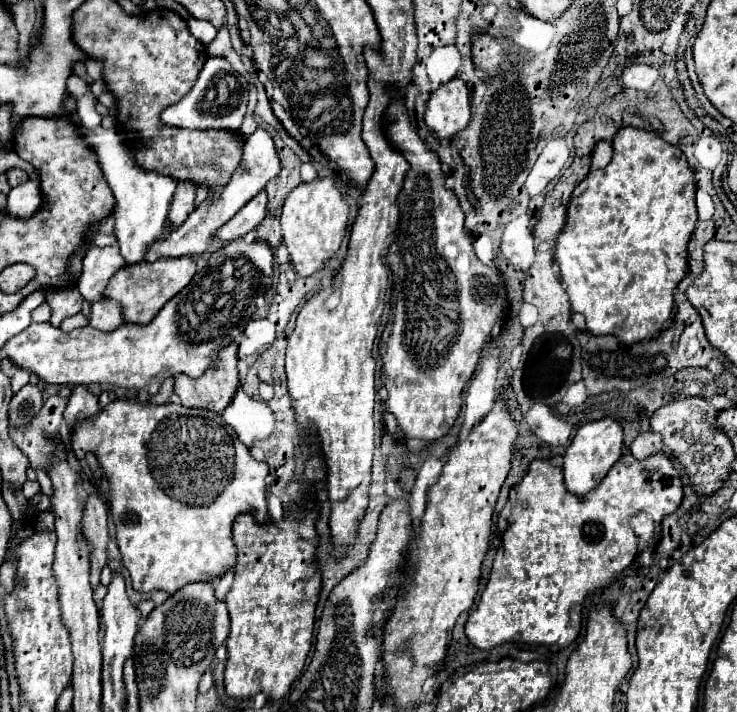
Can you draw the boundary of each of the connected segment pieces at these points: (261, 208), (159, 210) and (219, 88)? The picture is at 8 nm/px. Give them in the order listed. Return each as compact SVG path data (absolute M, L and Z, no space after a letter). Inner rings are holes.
M260 190L242 210L238 210L236 218L232 218L232 222L226 222L222 228L220 228L220 238L230 242L234 238L240 238L244 236L246 232L254 230L262 218L266 216L266 204L268 204L268 196L266 196L266 190Z
M80 126L80 130L86 144L92 150L96 150L98 164L116 198L114 216L116 216L116 238L120 244L120 254L126 260L126 264L138 264L144 260L148 248L154 242L158 242L166 232L166 216L168 216L172 194L178 184L168 176L146 172L144 168L136 166L130 146L126 148L126 138L122 138L114 126L112 128L100 126L98 130L92 132Z
M208 58L194 88L186 98L162 112L164 124L190 128L190 130L208 130L208 128L224 128L224 130L240 130L244 114L246 114L248 90L246 80L230 66L226 58Z

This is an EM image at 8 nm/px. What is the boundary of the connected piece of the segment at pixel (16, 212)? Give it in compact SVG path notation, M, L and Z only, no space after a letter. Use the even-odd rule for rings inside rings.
M30 180L28 184L11 188L7 195L6 212L14 218L28 218L36 208L40 208L40 202L42 202L40 186Z

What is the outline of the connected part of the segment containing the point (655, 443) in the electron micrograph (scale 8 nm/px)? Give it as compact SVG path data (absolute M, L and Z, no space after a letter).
M652 430L638 434L634 438L632 446L630 446L630 454L634 458L638 458L638 460L646 458L646 456L652 456L652 454L656 454L660 450L662 450L662 438L660 438L660 434L656 434Z

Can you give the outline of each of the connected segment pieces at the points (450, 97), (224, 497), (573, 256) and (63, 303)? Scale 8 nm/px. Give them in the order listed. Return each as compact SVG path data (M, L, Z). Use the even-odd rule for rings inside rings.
M456 78L432 92L426 104L426 126L436 138L452 138L470 122L470 90L464 80Z
M114 400L108 404L98 416L96 422L80 422L80 426L72 432L72 450L76 458L82 462L84 470L90 474L90 470L84 464L84 454L94 452L96 458L102 464L102 472L108 484L108 504L110 512L114 518L116 526L116 538L118 538L118 550L122 554L122 562L128 568L132 576L132 586L136 592L152 592L152 590L164 590L168 594L178 592L182 586L192 584L192 582L208 582L216 584L228 570L234 568L236 562L236 548L232 542L232 522L240 514L252 514L260 524L268 522L268 502L266 502L266 476L268 476L268 464L258 462L252 458L250 450L240 442L236 432L222 420L220 414L210 412L210 410L200 410L200 408L184 408L180 404L136 404L128 400Z
M624 128L624 130L620 130L620 134L616 134L614 142L612 142L612 148L614 148L614 154L612 154L610 164L606 168L592 170L572 192L572 198L570 198L570 204L568 204L568 214L566 214L566 226L558 234L554 256L556 256L556 262L560 266L562 282L566 284L566 292L568 292L568 298L570 298L572 312L584 314L586 330L596 334L596 336L598 334L612 334L624 344L636 344L636 342L642 342L644 338L650 338L652 334L662 330L662 324L670 318L672 308L674 308L674 290L676 290L678 282L688 274L688 250L686 250L686 246L688 246L688 240L694 232L694 224L698 220L696 202L694 202L696 184L694 184L694 174L686 164L686 156L678 148L674 148L672 144L664 142L656 132Z
M71 287L66 289L48 290L46 292L46 302L52 308L52 326L60 326L60 322L68 316L74 316L82 308L82 295L77 288Z

